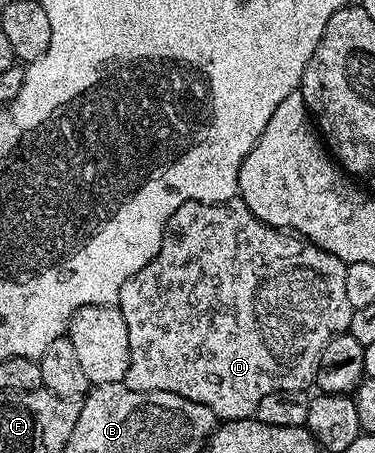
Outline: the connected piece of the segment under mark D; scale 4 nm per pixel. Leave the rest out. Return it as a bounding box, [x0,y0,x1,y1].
[117,199,352,421]

